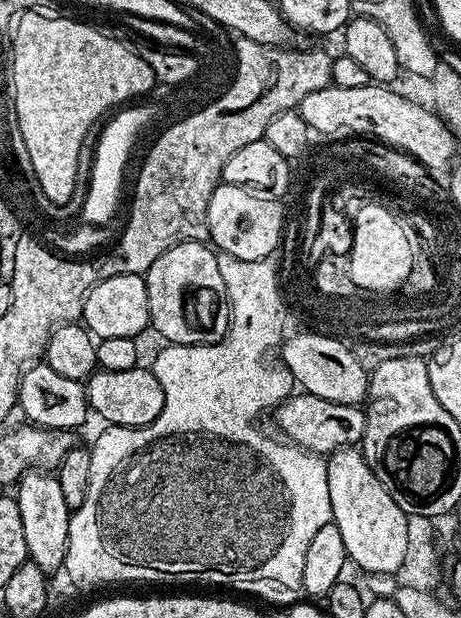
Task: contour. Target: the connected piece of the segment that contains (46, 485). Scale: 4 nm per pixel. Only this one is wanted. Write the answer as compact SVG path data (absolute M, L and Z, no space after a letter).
M28 471L17 482L17 500L21 511L21 527L25 527L25 547L30 561L37 563L42 573L54 575L63 569L63 560L67 558L67 540L69 539L69 523L72 509L65 503L65 495L61 495L61 483L58 476L47 471Z

